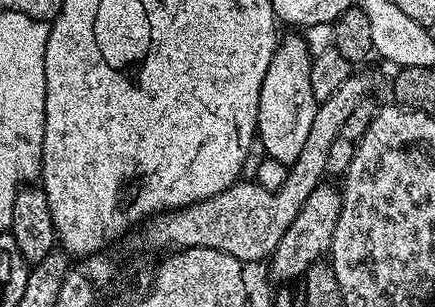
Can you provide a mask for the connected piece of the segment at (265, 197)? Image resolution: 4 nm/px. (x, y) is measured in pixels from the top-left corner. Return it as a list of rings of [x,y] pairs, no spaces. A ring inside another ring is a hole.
[[[351,72],[343,85],[330,98],[318,102],[316,119],[312,119],[312,127],[308,130],[308,140],[300,151],[300,159],[289,166],[282,186],[275,193],[269,193],[262,185],[253,185],[247,179],[239,180],[238,184],[220,191],[212,199],[199,201],[197,205],[189,205],[186,209],[174,209],[170,213],[155,215],[141,226],[138,241],[146,251],[158,249],[215,249],[232,255],[236,260],[265,262],[276,251],[280,239],[284,239],[284,231],[296,219],[300,207],[316,191],[318,185],[323,184],[327,176],[326,164],[328,151],[340,125],[353,109],[374,89],[374,77],[370,73]]]

